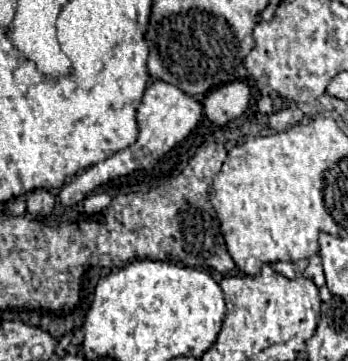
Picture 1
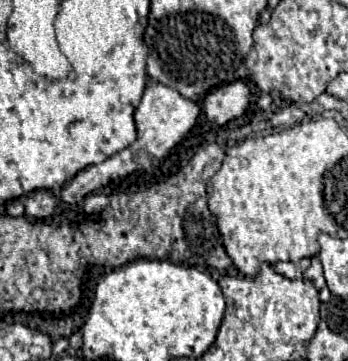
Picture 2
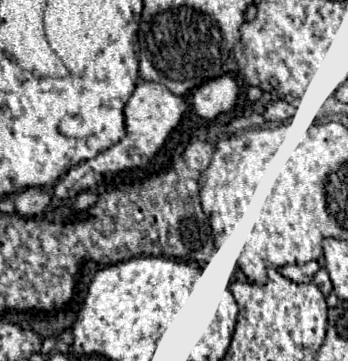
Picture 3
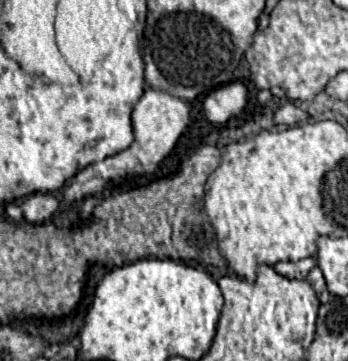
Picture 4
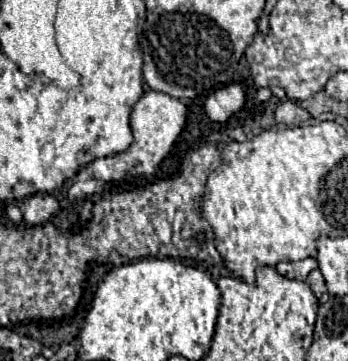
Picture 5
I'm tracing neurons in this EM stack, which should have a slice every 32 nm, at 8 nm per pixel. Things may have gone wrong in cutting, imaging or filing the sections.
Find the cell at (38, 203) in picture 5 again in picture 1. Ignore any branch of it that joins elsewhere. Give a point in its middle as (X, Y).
(41, 203)

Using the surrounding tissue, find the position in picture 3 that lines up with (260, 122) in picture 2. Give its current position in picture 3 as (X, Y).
(251, 117)

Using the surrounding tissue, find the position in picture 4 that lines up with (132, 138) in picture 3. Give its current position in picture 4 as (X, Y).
(142, 143)

